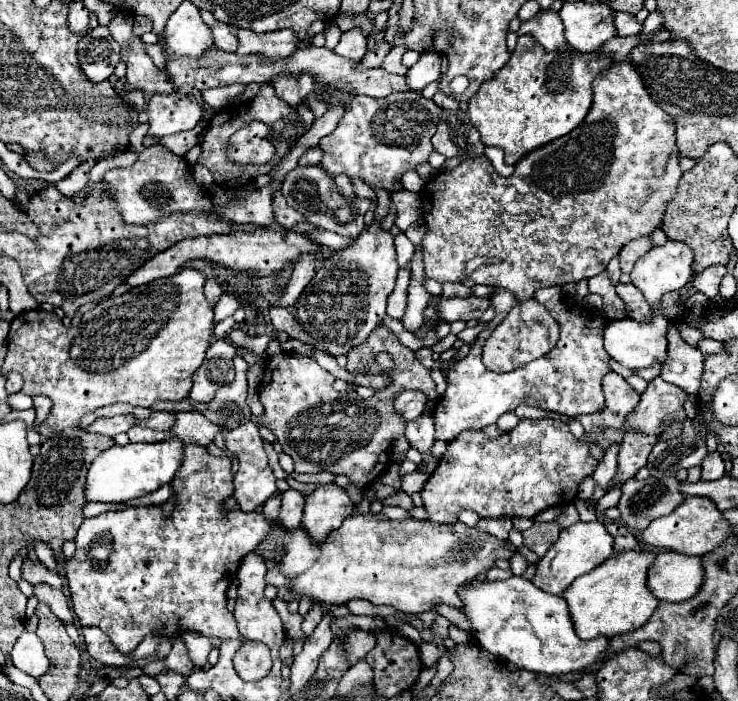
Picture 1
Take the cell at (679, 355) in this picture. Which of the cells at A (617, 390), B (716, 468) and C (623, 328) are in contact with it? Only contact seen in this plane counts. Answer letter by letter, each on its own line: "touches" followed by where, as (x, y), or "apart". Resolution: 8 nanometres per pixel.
A: apart
B: apart
C: touches (667, 343)

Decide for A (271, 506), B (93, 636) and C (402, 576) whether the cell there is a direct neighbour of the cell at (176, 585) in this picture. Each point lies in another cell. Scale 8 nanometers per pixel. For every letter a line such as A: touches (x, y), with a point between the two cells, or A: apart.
A: touches (264, 516)
B: touches (107, 636)
C: touches (266, 536)

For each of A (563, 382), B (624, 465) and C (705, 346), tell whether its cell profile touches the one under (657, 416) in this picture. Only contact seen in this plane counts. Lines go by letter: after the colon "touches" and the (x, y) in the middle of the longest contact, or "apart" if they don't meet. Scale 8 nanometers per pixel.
A: apart
B: touches (642, 433)
C: apart

